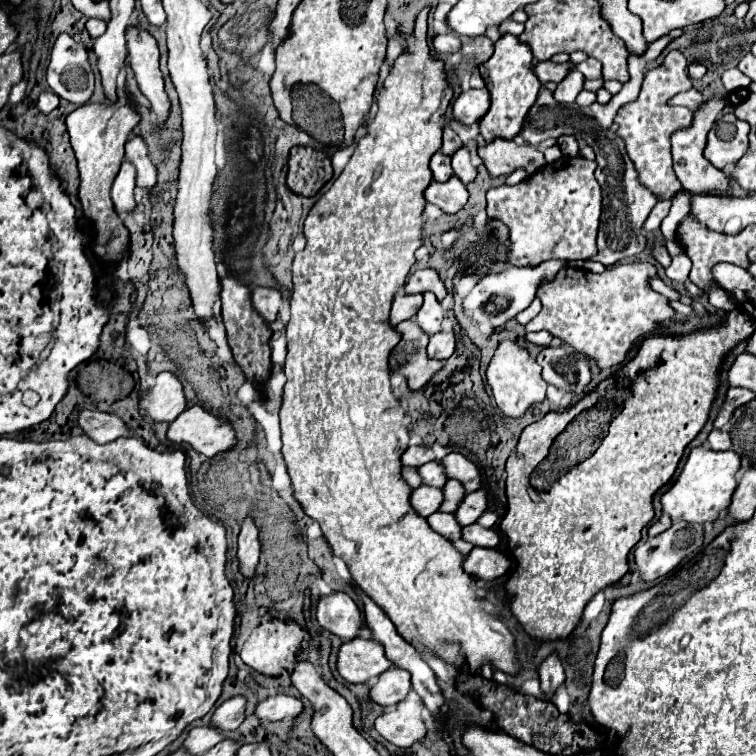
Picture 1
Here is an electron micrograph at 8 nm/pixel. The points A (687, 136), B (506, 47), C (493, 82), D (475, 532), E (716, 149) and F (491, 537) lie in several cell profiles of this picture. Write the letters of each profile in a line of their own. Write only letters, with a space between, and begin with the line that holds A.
A
B C
D F
E

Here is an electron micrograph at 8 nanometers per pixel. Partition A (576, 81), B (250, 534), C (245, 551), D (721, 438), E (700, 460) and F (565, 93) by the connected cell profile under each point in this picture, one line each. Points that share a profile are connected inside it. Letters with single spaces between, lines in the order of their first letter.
A F
B C
D
E

